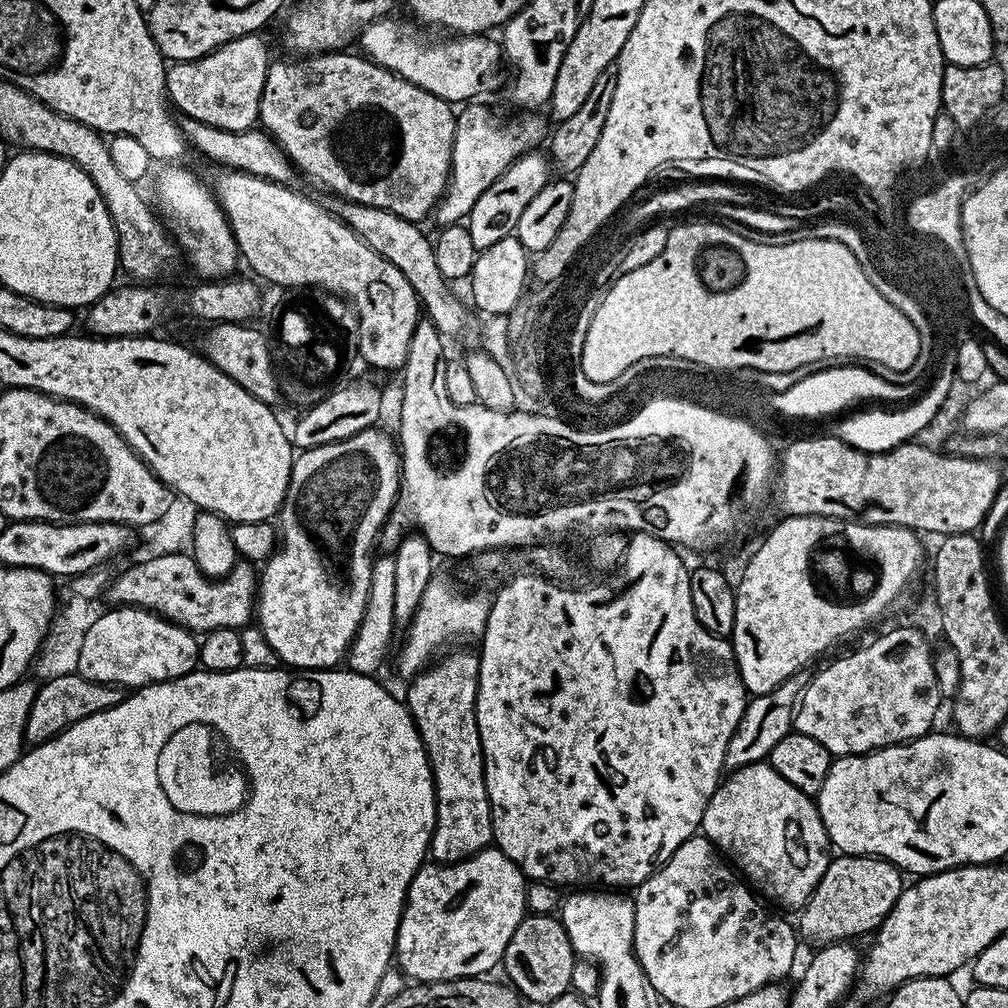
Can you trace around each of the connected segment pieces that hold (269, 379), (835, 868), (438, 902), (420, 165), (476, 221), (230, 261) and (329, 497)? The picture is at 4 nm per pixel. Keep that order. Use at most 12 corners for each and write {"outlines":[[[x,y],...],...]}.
{"outlines":[[[212,324],[203,355],[263,404],[281,399],[270,340]],[[878,856],[829,859],[798,912],[816,950],[875,933],[906,887]],[[489,846],[425,862],[395,963],[412,982],[483,977],[527,912]],[[364,54],[269,63],[301,177],[407,220],[440,203],[451,103]],[[549,157],[517,158],[466,218],[476,249],[513,235],[550,183]],[[184,166],[156,180],[158,212],[205,281],[241,267],[213,189]],[[376,426],[301,451],[263,561],[277,661],[347,657],[402,456]]]}

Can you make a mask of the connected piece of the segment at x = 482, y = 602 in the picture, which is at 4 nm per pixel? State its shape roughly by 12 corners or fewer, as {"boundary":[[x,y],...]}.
{"boundary":[[433,578],[396,656],[405,678],[479,641],[492,602]]}

